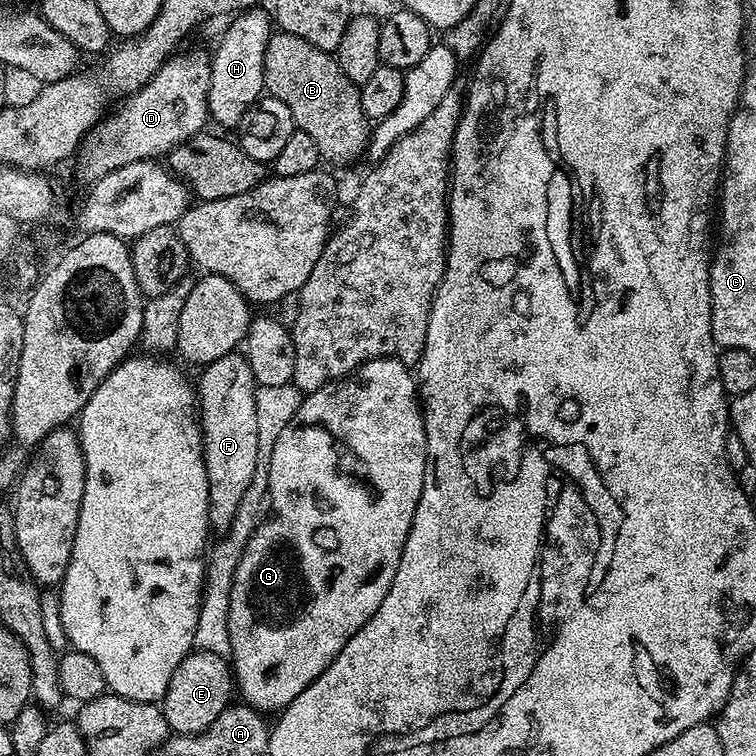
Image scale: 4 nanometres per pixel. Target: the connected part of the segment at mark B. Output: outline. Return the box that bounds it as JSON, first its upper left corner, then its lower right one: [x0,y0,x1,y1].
[264,31,370,164]

